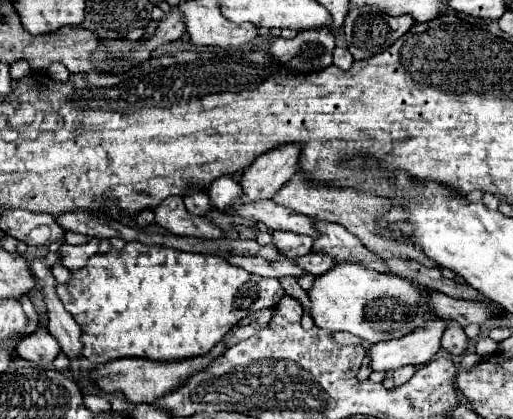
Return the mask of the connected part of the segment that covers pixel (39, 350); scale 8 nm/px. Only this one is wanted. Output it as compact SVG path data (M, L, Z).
M39 327L35 333L31 333L29 337L25 337L19 345L17 345L17 355L35 363L35 365L49 365L55 361L55 357L59 355L59 343L57 339L51 337L49 331L45 331L45 327Z

